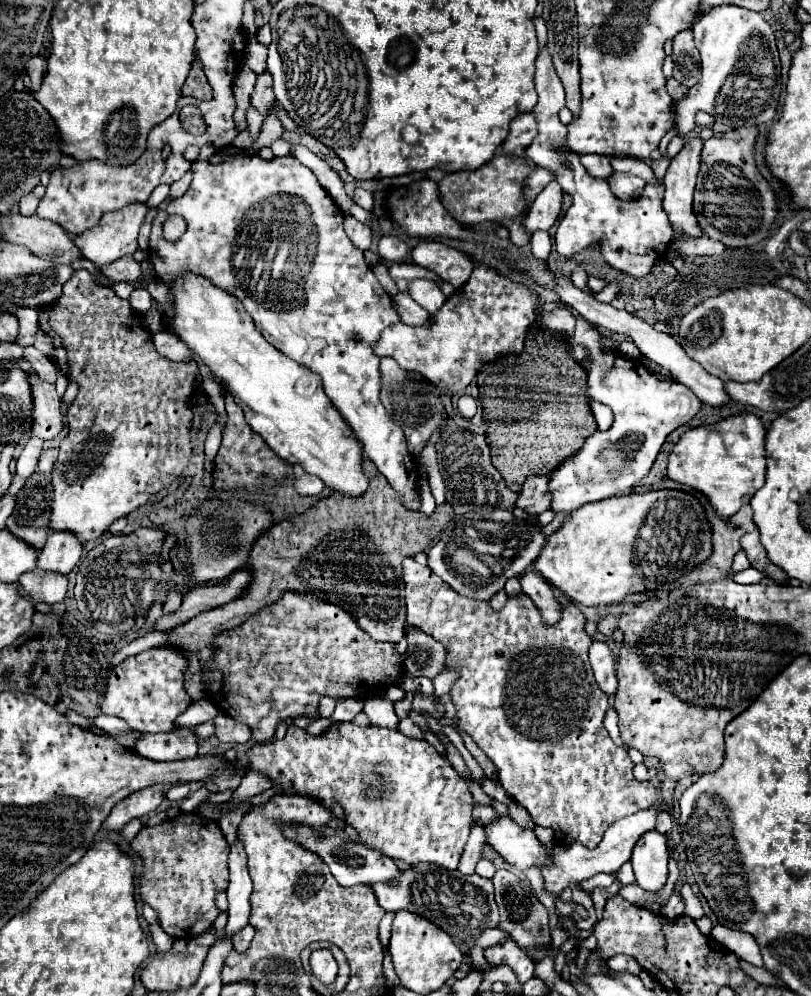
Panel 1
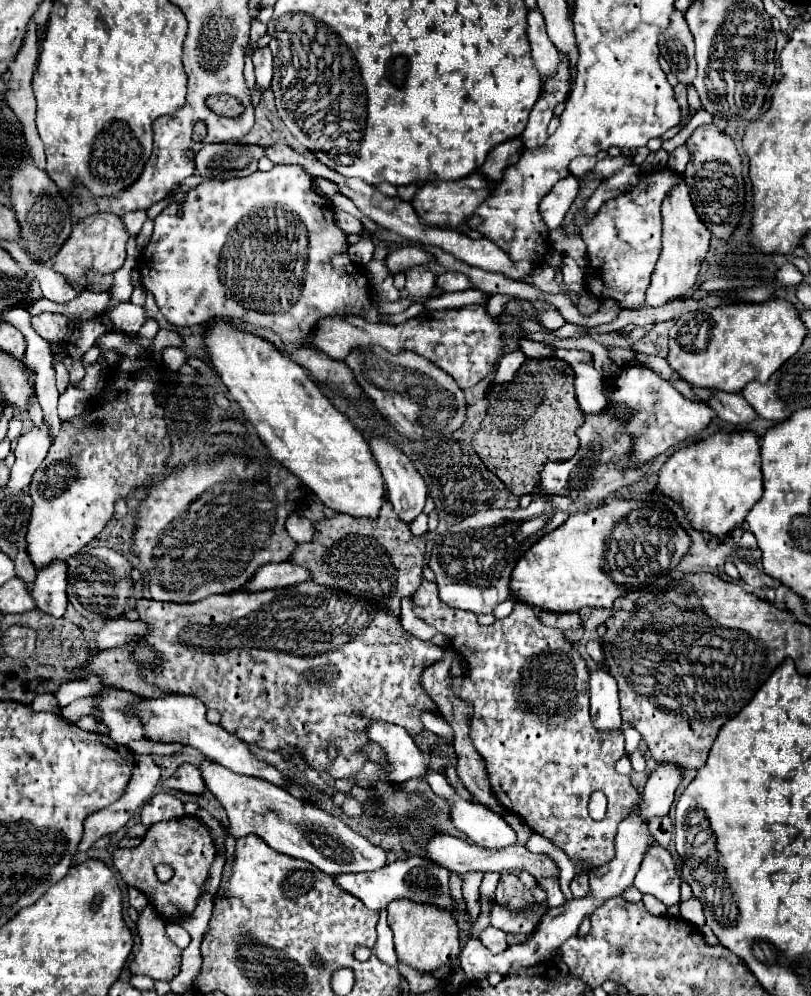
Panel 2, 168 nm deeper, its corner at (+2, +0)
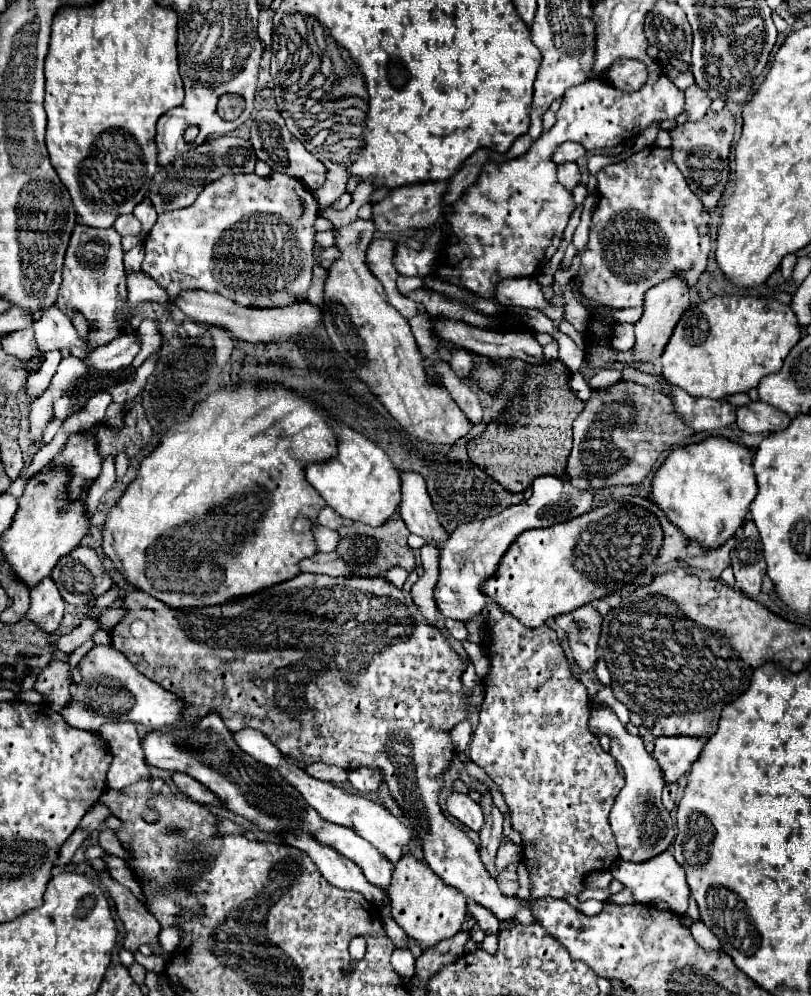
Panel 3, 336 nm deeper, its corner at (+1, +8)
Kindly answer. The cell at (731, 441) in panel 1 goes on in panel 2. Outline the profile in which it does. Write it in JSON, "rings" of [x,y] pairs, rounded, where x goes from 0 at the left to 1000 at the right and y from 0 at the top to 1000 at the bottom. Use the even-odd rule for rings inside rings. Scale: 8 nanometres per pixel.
{"rings":[[[884,434],[872,442],[837,450],[813,472],[810,490],[835,502],[852,528],[877,538],[894,538],[919,524],[924,512],[941,498],[936,444],[928,434]]]}

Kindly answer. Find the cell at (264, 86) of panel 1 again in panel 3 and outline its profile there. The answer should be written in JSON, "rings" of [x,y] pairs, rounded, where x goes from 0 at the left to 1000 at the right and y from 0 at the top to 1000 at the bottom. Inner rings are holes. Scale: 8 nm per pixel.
{"rings":[[[321,10],[321,24],[318,24],[318,36],[323,40],[323,48],[330,50],[335,46],[335,16],[338,10]]]}

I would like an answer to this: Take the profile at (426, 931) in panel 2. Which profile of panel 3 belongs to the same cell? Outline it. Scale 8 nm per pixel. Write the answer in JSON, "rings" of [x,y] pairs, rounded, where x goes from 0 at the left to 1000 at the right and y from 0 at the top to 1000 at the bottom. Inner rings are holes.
{"rings":[[[496,859],[486,869],[483,886],[478,890],[478,904],[486,926],[523,952],[562,940],[575,924],[575,904],[570,898],[547,888],[523,865],[510,859]]]}

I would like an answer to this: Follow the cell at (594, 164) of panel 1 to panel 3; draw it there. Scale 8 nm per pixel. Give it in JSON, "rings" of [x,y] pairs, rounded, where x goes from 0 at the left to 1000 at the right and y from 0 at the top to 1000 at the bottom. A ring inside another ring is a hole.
{"rings":[[[695,143],[686,155],[683,155],[683,163],[686,165],[695,165],[695,163],[713,163],[715,159],[723,157],[723,149],[718,149],[718,145],[708,145],[708,143]]]}

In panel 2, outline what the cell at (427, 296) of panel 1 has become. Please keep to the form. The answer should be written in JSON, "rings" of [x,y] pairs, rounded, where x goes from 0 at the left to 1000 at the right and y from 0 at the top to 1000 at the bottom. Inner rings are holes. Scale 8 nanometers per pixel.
{"rings":[[[514,267],[514,269],[502,271],[499,279],[502,279],[499,289],[504,291],[504,297],[509,297],[509,299],[527,297],[536,285],[536,275],[527,267]]]}

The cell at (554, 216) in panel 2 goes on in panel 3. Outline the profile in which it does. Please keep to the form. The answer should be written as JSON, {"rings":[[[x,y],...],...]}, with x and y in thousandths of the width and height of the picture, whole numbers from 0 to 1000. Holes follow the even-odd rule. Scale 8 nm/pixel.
{"rings":[[[698,163],[698,165],[691,165],[688,167],[688,183],[700,193],[705,193],[715,185],[715,171],[713,171],[710,163]]]}

